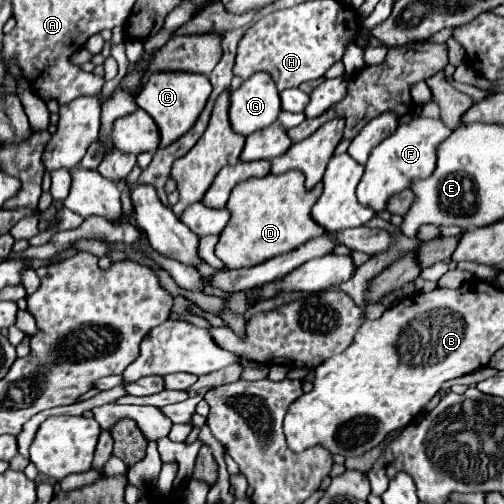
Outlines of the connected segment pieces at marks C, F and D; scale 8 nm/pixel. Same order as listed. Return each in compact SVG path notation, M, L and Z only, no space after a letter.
M173 72L173 74L153 74L147 82L147 86L137 96L139 108L143 108L159 126L159 148L169 146L171 142L179 140L191 126L197 122L203 106L207 104L207 98L211 94L211 82L203 74L189 74L189 72Z
M419 116L409 124L401 124L389 138L385 138L377 148L373 148L365 164L365 174L357 186L359 202L379 214L387 208L387 200L399 194L399 190L409 188L417 178L429 178L435 170L437 148L449 134L451 130L441 120Z
M291 170L285 174L267 174L263 178L251 178L235 186L231 192L227 210L231 212L231 220L225 230L219 234L219 242L215 246L217 258L225 264L225 268L247 268L257 266L269 258L295 250L307 240L321 236L325 230L311 220L311 206L321 196L321 184L313 190L305 190L305 178L299 170Z

